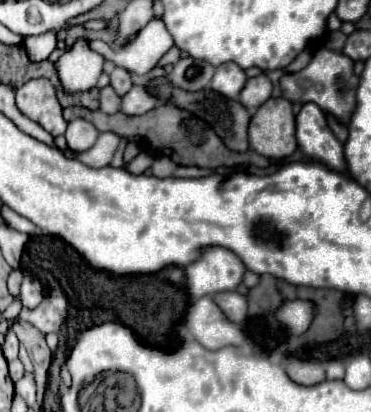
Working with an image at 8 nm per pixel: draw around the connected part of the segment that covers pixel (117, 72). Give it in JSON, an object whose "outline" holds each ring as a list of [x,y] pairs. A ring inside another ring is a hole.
{"outline":[[[116,67],[112,73],[110,73],[110,87],[122,97],[126,95],[126,91],[130,91],[132,87],[132,79],[130,79],[130,73],[122,67]]]}

